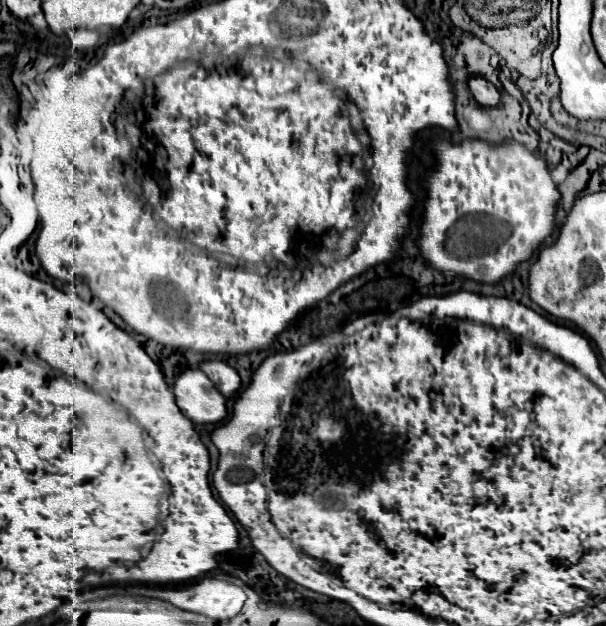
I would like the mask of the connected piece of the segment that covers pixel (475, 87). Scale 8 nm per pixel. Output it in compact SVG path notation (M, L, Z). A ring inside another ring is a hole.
M480 77L472 79L470 91L482 107L498 107L500 105L500 91L496 91L496 87L492 83L488 83L486 79L480 79Z

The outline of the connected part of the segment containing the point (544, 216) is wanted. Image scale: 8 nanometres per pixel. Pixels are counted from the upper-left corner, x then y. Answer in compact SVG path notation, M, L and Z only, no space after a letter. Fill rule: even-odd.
M436 139L432 149L436 153L438 165L424 181L428 199L418 247L426 261L436 265L438 271L464 275L480 283L496 283L506 273L514 271L520 261L530 259L532 251L544 241L546 235L550 235L554 227L554 211L560 195L548 173L546 161L538 159L516 141L506 141L504 145L494 147L478 139L458 145Z

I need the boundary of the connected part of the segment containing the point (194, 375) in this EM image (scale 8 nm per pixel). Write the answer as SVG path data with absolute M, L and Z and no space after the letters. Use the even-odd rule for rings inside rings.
M186 369L172 391L182 413L194 423L220 423L228 413L226 399L200 369Z

